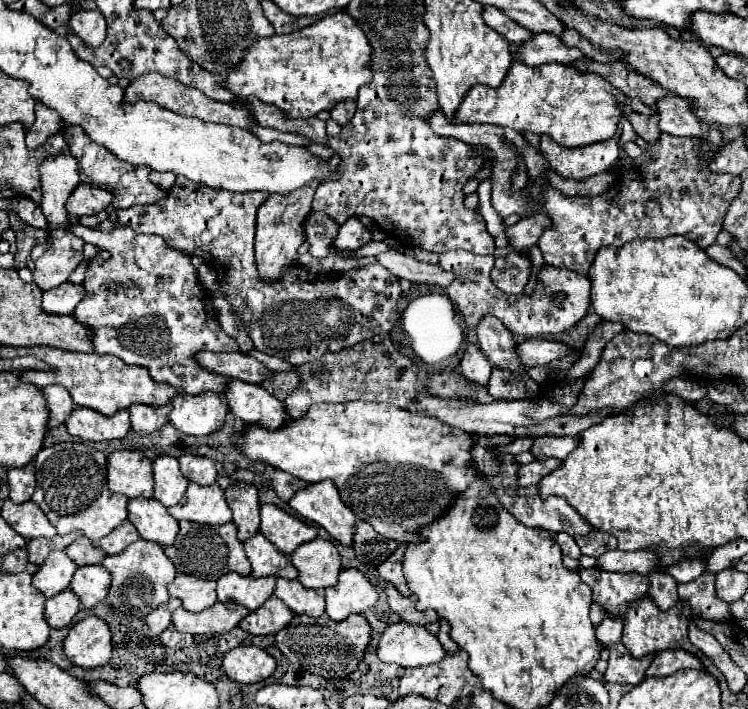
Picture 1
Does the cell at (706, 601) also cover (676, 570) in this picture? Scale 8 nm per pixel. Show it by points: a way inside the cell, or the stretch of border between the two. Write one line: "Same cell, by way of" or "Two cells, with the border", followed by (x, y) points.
Two cells, with the border (678, 584), (689, 583), (689, 581), (694, 581), (695, 579), (697, 579), (697, 577), (704, 575), (704, 573)

